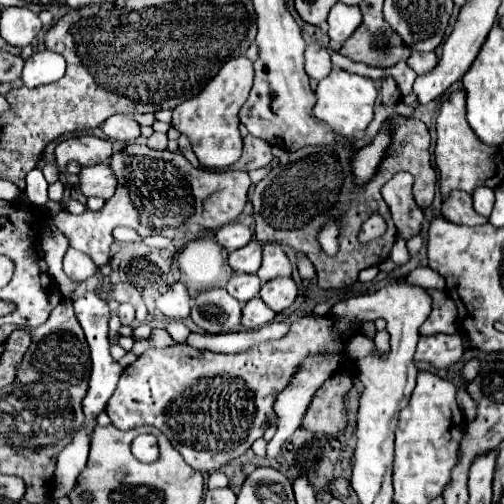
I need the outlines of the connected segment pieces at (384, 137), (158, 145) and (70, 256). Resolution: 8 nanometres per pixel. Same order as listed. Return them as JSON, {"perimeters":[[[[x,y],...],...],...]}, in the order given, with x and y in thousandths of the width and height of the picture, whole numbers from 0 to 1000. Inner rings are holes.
{"perimeters":[[[[762,240],[758,256],[738,276],[738,284],[718,292],[706,304],[706,312],[698,315],[698,343],[706,351],[706,363],[726,363],[738,355],[738,347],[746,343],[746,335],[770,296],[770,284],[774,284],[774,244]]],[[[306,262],[292,278],[294,292],[310,298],[329,296],[333,286],[331,266]]],[[[135,490],[131,506],[127,506],[127,542],[143,554],[143,558],[171,558],[175,550],[183,550],[190,542],[190,526],[179,514],[179,506]]]]}

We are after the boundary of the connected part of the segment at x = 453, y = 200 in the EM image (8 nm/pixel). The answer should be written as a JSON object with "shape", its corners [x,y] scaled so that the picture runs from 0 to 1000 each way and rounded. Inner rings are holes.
{"shape":[[[893,383],[877,403],[877,423],[889,438],[909,446],[960,446],[968,431],[956,431],[940,419],[937,391],[929,383]]]}

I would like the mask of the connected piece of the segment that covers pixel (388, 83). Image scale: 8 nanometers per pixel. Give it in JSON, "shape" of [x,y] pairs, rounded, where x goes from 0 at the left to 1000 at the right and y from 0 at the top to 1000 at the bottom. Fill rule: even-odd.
{"shape":[[[766,153],[758,161],[758,177],[754,177],[754,192],[758,192],[758,208],[762,212],[782,212],[786,204],[794,204],[798,188],[794,188],[794,177],[786,169],[786,161],[778,153]]]}

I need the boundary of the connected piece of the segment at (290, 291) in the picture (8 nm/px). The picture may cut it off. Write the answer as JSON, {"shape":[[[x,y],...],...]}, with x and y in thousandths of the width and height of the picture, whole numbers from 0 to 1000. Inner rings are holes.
{"shape":[[[548,550],[524,562],[516,573],[520,597],[548,621],[571,613],[583,601],[587,585],[591,585],[591,573],[579,550]]]}

